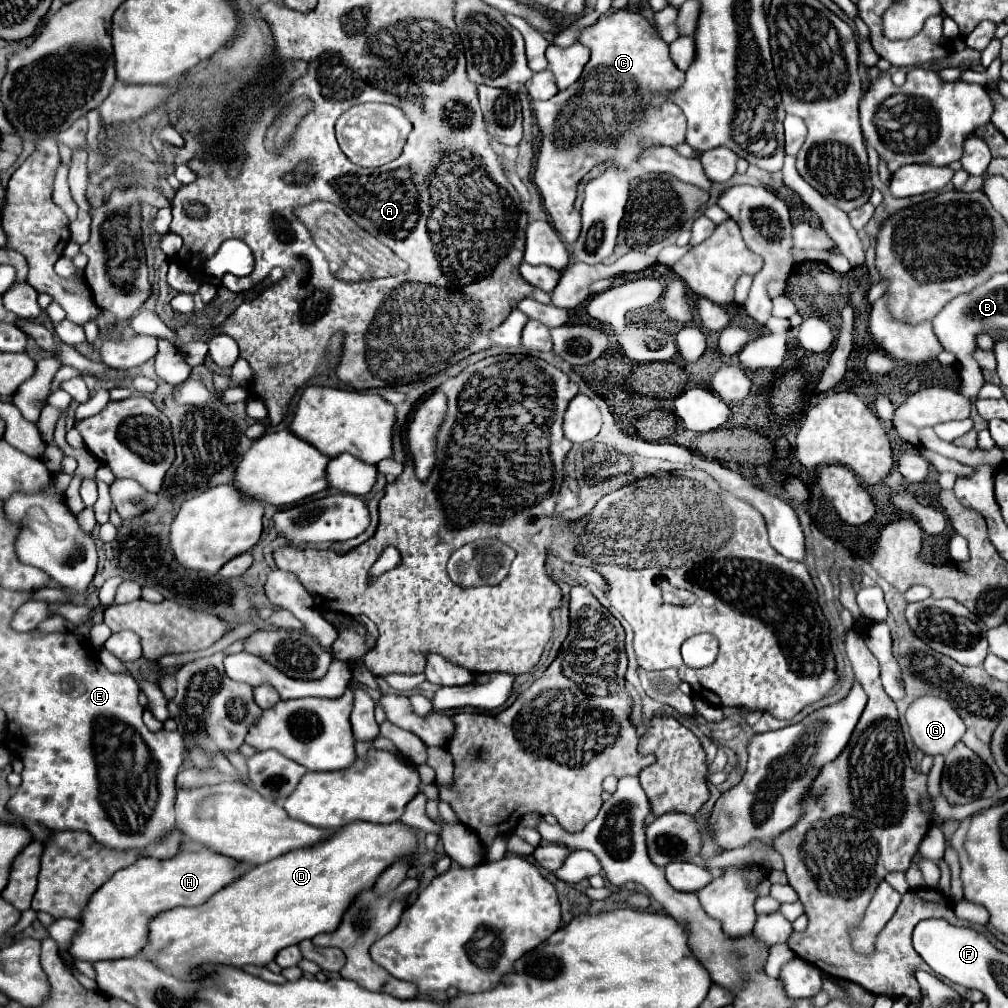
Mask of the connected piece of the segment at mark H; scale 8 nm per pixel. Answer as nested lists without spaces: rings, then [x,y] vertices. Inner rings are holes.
[[[181,851],[175,859],[137,859],[135,865],[117,871],[103,887],[99,887],[79,917],[79,931],[71,939],[67,953],[81,961],[105,961],[135,957],[145,947],[147,923],[161,911],[187,905],[195,907],[205,903],[221,887],[229,885],[243,873],[239,861],[211,853],[187,853]]]

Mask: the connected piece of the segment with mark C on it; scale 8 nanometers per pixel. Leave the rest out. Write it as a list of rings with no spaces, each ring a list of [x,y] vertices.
[[[624,8],[623,11],[605,15],[591,27],[585,27],[581,31],[579,41],[591,49],[591,59],[585,65],[583,75],[571,87],[559,91],[555,97],[547,101],[533,101],[533,113],[537,119],[537,127],[541,131],[533,181],[539,187],[541,197],[545,197],[545,209],[553,219],[557,233],[569,245],[575,243],[581,231],[581,217],[579,211],[575,211],[573,207],[577,197],[577,185],[583,179],[583,175],[589,173],[591,167],[605,161],[615,161],[617,167],[627,169],[631,167],[631,163],[639,159],[643,149],[647,151],[649,147],[659,145],[675,147],[685,143],[685,129],[687,129],[685,115],[675,103],[667,101],[657,109],[649,105],[649,99],[655,93],[677,91],[685,81],[685,73],[675,67],[675,63],[671,61],[669,45],[661,39],[657,29],[641,13]]]

